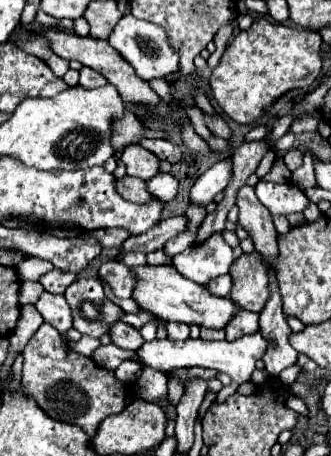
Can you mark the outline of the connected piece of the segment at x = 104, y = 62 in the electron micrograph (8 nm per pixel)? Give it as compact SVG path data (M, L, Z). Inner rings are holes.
M56 29L40 31L40 35L44 35L44 37L52 43L52 49L54 49L60 57L64 57L64 59L76 59L76 61L80 61L82 65L92 67L94 71L102 73L102 75L118 89L118 93L120 93L120 97L122 97L124 101L128 101L128 103L140 103L140 105L148 105L148 107L158 103L158 95L150 89L148 81L140 79L140 77L132 71L132 67L122 59L122 55L120 55L116 49L112 49L112 47L108 45L108 41L104 41L104 39L94 39L94 37L80 37L80 35L76 35L76 33L56 31Z

